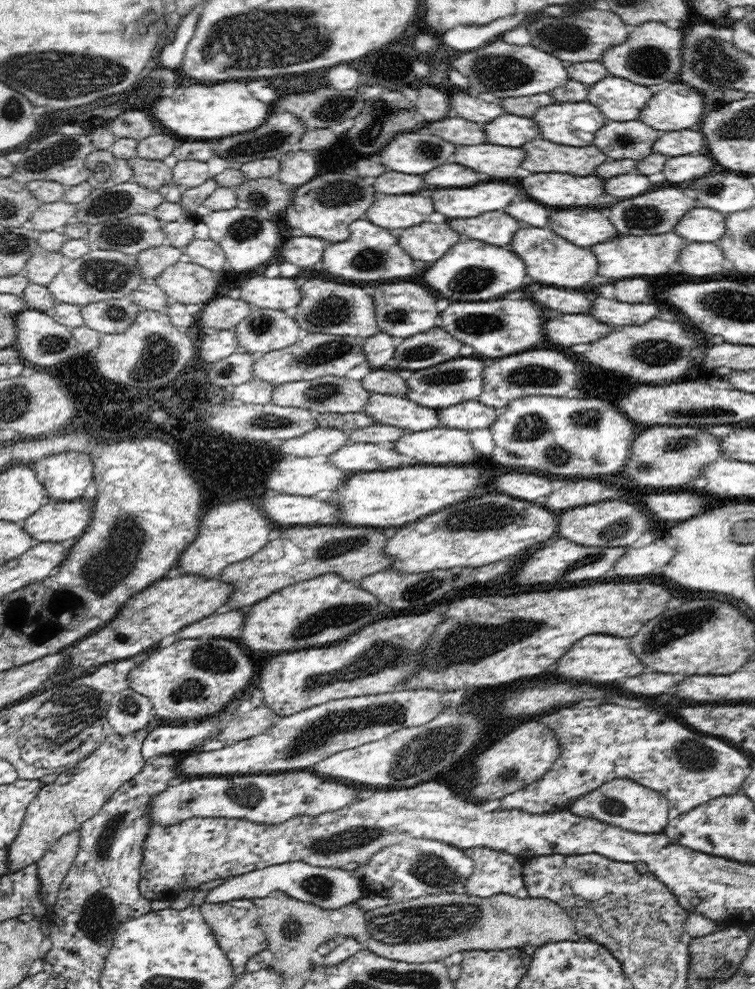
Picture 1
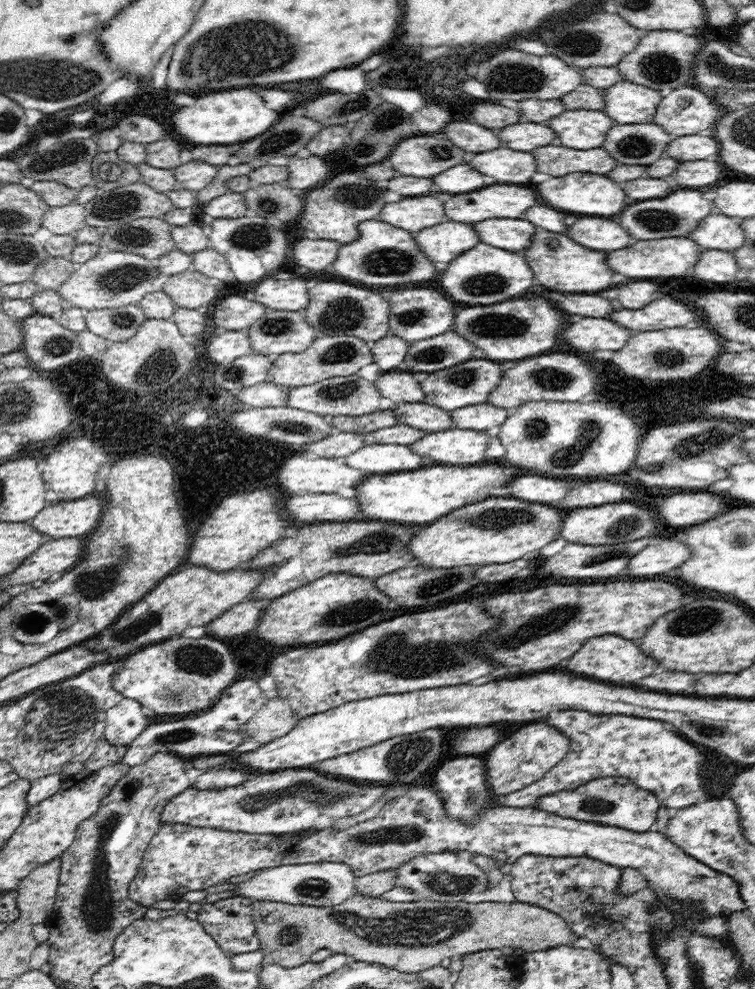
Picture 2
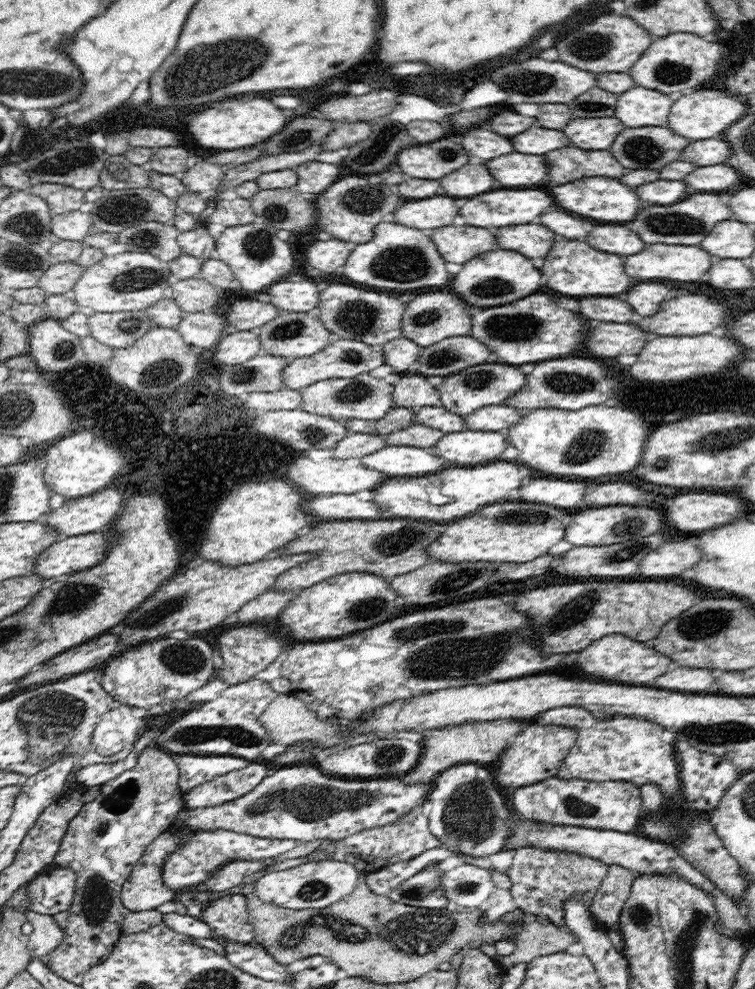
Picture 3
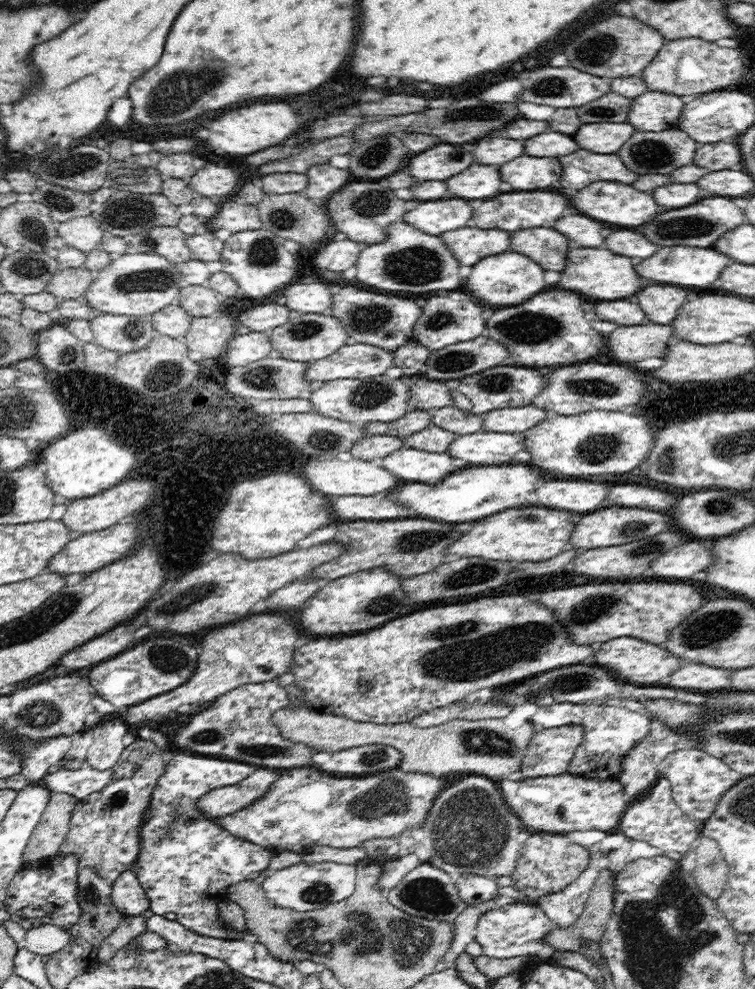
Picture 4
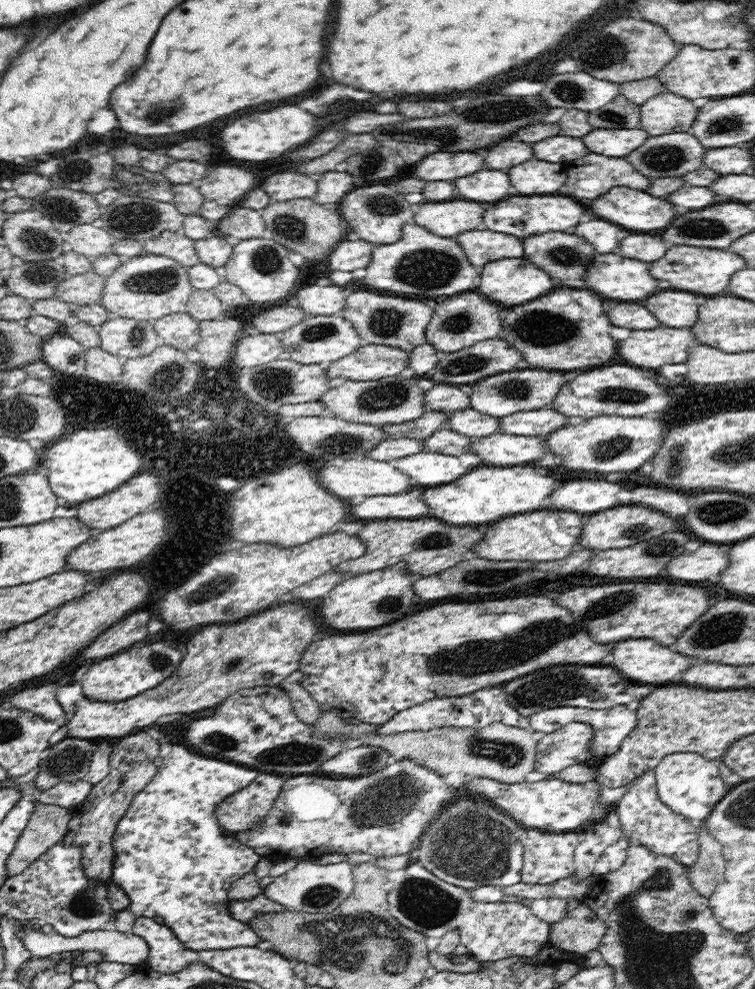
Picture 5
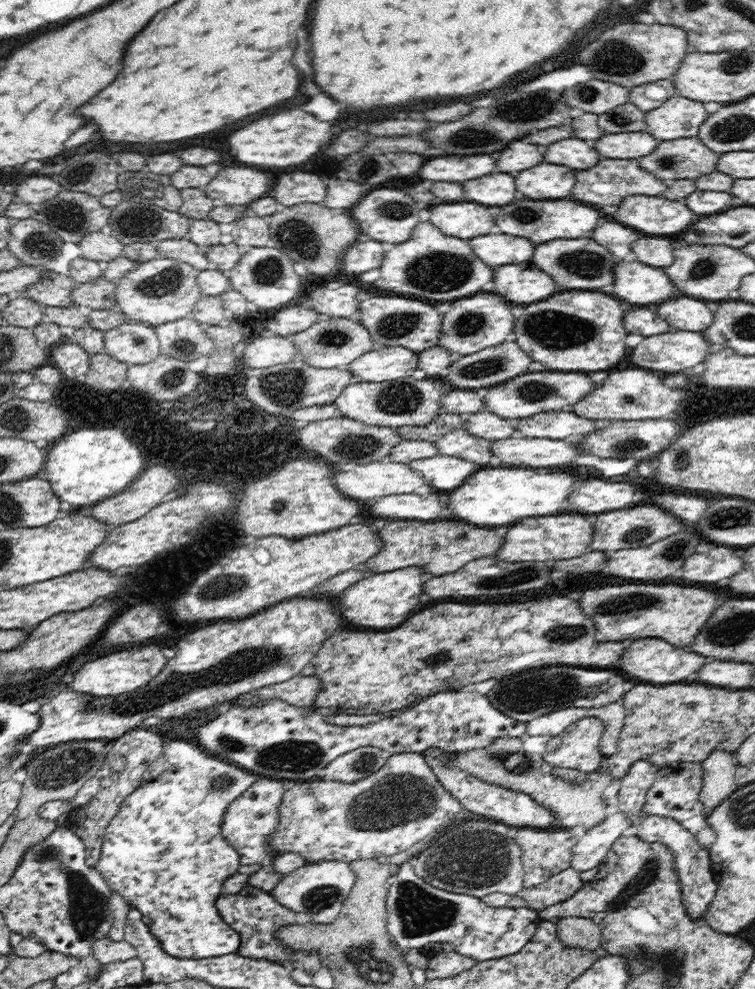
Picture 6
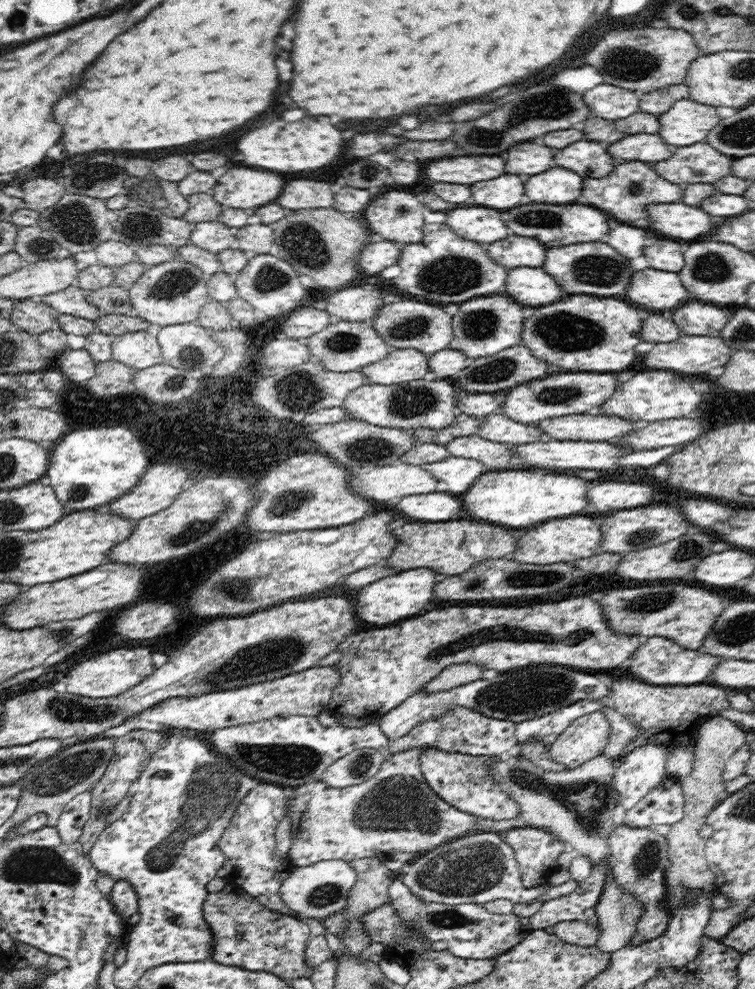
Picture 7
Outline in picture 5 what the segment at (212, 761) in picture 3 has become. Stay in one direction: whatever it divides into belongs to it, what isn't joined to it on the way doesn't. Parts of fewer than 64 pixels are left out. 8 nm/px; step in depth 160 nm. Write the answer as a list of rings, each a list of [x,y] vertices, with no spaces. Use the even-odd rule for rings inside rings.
[[[175,744],[172,746],[169,754],[166,754],[162,758],[162,765],[157,769],[156,774],[152,780],[140,792],[137,792],[132,796],[130,800],[130,806],[126,808],[126,814],[118,820],[116,828],[114,828],[113,848],[114,848],[114,863],[113,870],[109,884],[118,886],[129,900],[129,910],[138,917],[147,918],[162,918],[164,925],[170,928],[172,934],[176,935],[176,938],[180,940],[180,943],[184,945],[184,948],[190,949],[190,951],[213,951],[213,950],[228,950],[238,947],[255,947],[259,942],[259,936],[251,929],[246,923],[234,920],[228,911],[227,904],[230,899],[228,891],[231,885],[245,876],[246,874],[253,873],[253,869],[256,863],[260,860],[261,856],[258,855],[252,848],[241,844],[237,837],[226,832],[219,823],[217,816],[215,815],[216,807],[230,795],[233,795],[236,791],[246,788],[249,784],[254,782],[254,779],[258,776],[254,770],[246,770],[242,766],[236,766],[236,763],[227,763],[226,761],[214,760],[213,757],[204,757],[202,754],[188,748],[184,745]]]

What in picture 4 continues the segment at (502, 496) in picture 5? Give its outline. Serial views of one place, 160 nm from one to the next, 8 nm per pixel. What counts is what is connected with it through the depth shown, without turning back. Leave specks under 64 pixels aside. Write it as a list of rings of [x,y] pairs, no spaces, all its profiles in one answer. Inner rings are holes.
[[[520,462],[516,464],[498,465],[498,466],[467,466],[460,468],[455,473],[449,474],[442,482],[436,484],[400,484],[398,486],[398,502],[410,510],[414,510],[416,516],[422,518],[430,518],[430,520],[442,520],[442,522],[476,522],[482,520],[486,516],[504,512],[508,508],[520,508],[526,506],[526,496],[530,492],[534,492],[534,484],[540,480],[538,474],[534,474],[534,470],[528,466],[520,466]]]

